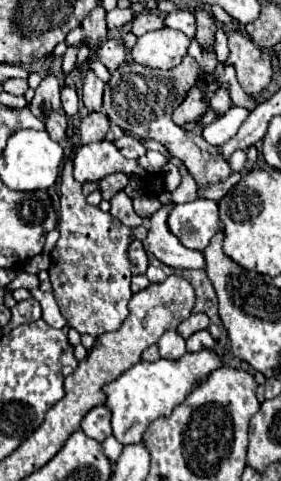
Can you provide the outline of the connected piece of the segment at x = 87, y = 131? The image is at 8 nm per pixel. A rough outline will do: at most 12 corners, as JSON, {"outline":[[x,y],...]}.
{"outline":[[104,113],[82,119],[82,143],[104,139],[110,121]]}

